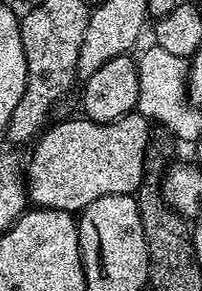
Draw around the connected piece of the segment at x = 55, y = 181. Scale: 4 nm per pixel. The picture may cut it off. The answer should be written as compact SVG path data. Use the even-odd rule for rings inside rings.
M129 113L109 123L95 123L85 117L54 123L35 140L32 156L28 159L28 171L26 167L28 198L37 208L53 207L59 211L79 213L90 205L90 201L98 201L98 197L130 195L139 191L140 184L146 179L149 120L139 113Z

